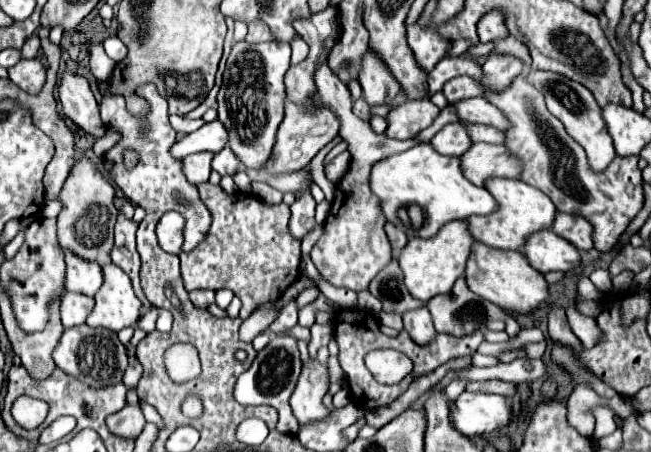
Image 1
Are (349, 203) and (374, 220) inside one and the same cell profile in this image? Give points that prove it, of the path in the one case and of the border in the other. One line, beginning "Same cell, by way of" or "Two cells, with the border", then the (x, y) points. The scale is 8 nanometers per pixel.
Same cell, by way of (362, 207)

